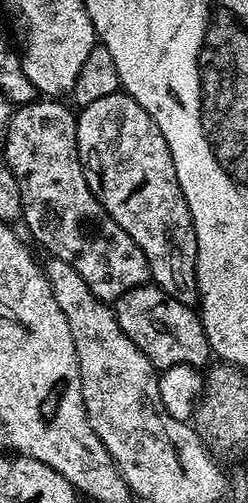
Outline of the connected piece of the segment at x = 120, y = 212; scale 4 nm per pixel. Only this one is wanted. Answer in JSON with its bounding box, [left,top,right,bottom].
[76,91,200,307]

